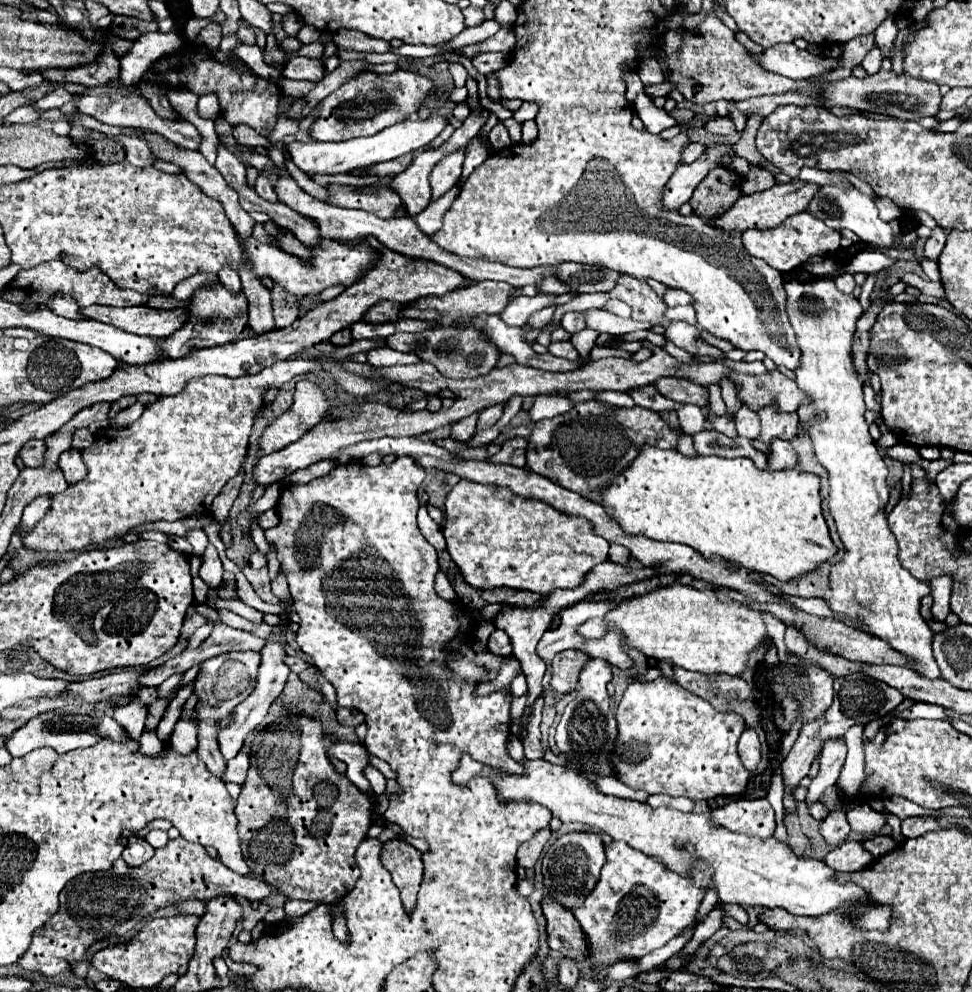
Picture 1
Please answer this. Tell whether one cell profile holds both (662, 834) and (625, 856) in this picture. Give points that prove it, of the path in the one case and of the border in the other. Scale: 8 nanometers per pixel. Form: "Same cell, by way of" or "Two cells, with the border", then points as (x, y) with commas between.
Two cells, with the border (613, 841), (624, 841), (633, 849), (646, 853), (649, 857), (653, 857), (653, 859), (665, 865), (667, 869), (676, 873)

